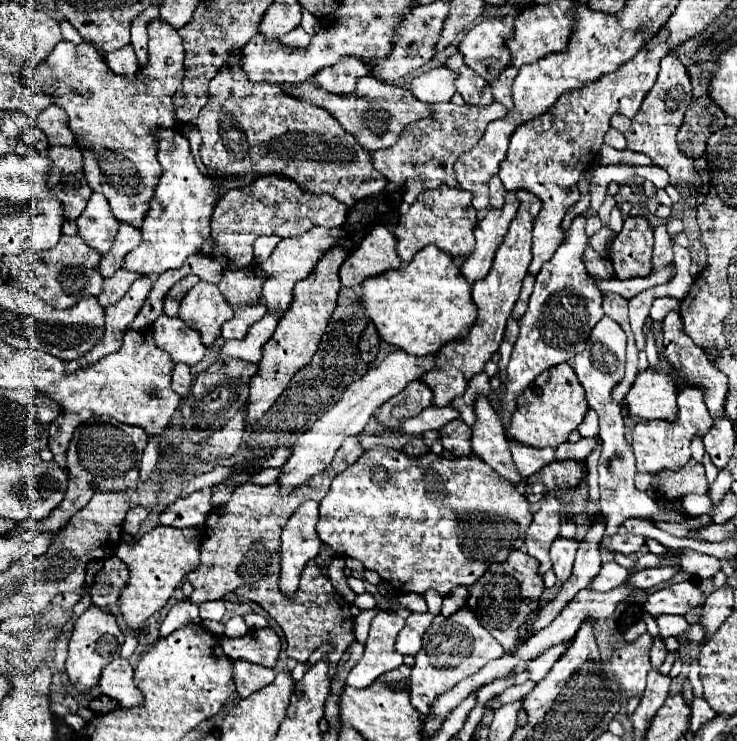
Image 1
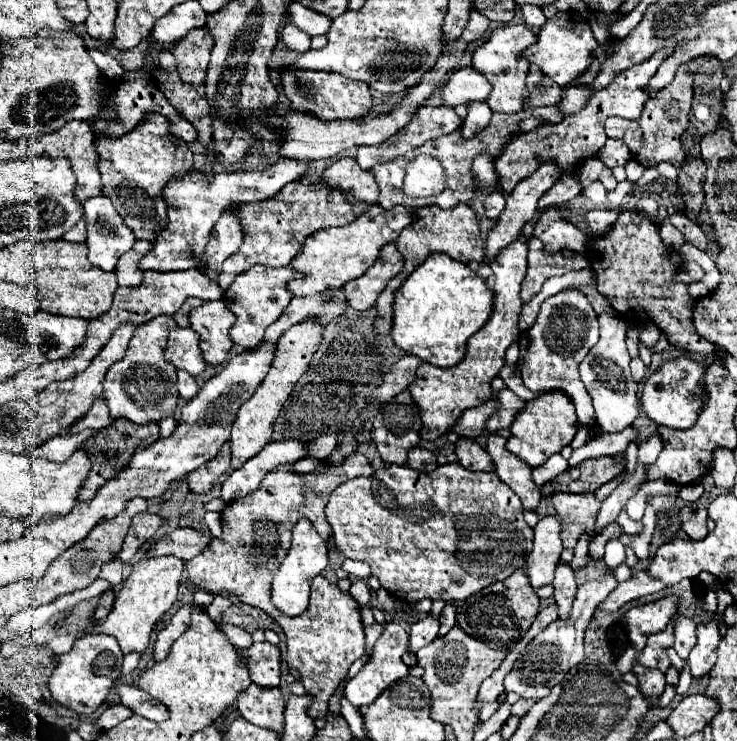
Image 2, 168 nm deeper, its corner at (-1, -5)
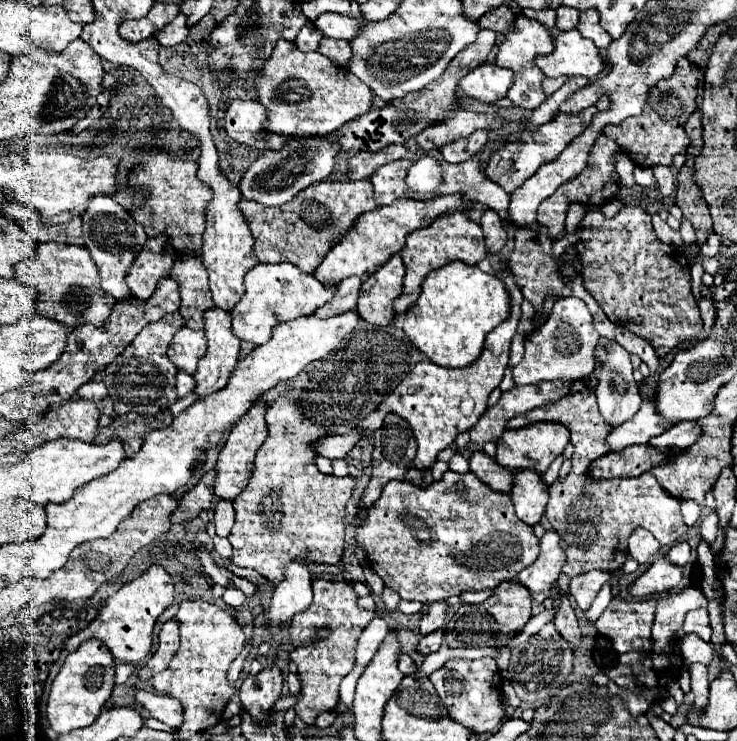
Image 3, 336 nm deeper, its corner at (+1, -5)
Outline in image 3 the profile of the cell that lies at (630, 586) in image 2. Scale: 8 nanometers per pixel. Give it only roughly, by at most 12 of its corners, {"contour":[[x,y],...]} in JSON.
{"contour":[[658,557],[630,587],[630,595],[646,597],[674,589],[682,567]]}

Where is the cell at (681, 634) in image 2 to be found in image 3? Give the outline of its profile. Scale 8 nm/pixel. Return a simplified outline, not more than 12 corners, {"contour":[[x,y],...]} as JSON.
{"contour":[[698,637],[682,639],[686,665],[712,665],[714,649]]}

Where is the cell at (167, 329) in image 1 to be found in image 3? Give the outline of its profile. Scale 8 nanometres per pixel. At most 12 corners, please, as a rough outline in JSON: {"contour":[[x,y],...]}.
{"contour":[[182,327],[168,347],[170,361],[190,375],[206,353],[204,331]]}

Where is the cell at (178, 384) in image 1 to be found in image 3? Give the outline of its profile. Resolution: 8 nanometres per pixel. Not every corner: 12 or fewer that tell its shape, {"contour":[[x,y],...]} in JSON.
{"contour":[[186,371],[176,375],[178,397],[194,391],[196,381]]}

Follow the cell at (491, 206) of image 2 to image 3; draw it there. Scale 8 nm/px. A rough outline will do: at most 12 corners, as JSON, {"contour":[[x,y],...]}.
{"contour":[[496,211],[482,215],[480,227],[484,231],[490,253],[498,253],[508,241]]}

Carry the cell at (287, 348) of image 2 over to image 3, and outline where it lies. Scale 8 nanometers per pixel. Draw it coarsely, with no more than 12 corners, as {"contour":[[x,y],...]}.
{"contour":[[266,403],[232,427],[216,463],[214,495],[234,501],[266,439]]}

